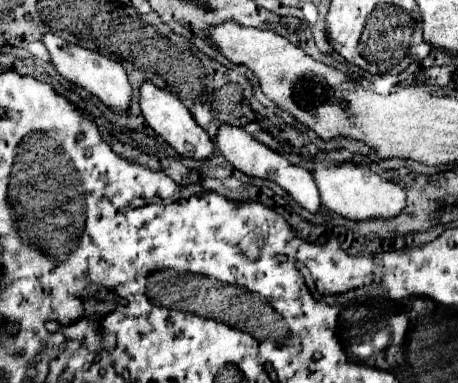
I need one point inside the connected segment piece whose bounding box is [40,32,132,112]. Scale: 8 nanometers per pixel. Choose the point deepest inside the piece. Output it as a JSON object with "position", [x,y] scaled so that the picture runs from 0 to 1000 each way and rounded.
{"position":[216,196]}

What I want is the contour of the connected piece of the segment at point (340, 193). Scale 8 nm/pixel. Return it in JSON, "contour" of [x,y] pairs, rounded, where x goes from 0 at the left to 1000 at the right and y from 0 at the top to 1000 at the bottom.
{"contour":[[[681,418],[681,460],[690,470],[703,533],[755,569],[769,574],[803,574],[803,569],[856,569],[886,538],[882,496],[817,454],[803,433],[777,423],[712,423]]]}

